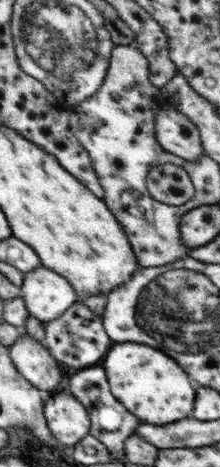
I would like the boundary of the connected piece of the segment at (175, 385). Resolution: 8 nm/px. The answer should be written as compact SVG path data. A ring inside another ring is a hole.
M124 342L112 346L101 362L114 398L142 423L164 426L190 416L197 385L190 382L188 374L184 374L184 370L170 356L144 344Z

